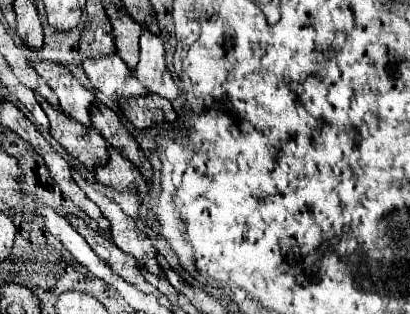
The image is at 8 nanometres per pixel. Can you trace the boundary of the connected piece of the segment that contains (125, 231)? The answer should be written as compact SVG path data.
M73 169L73 179L85 191L85 195L101 209L101 213L111 221L113 243L121 251L135 257L139 267L143 267L145 271L149 271L153 275L163 275L163 271L157 263L157 249L153 247L151 239L141 229L137 229L135 221L131 217L127 217L111 199L107 199L103 193L99 193L91 183L87 183L77 169Z

